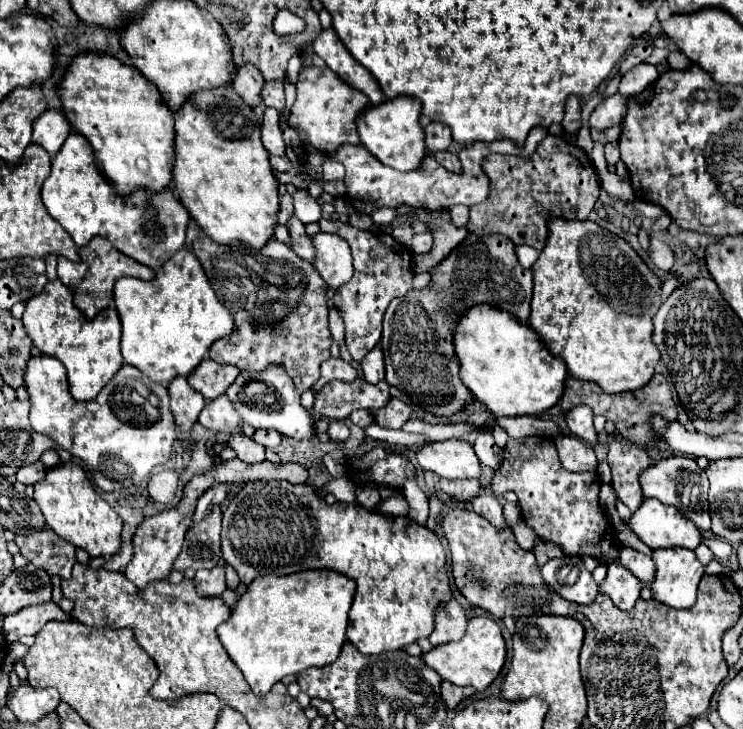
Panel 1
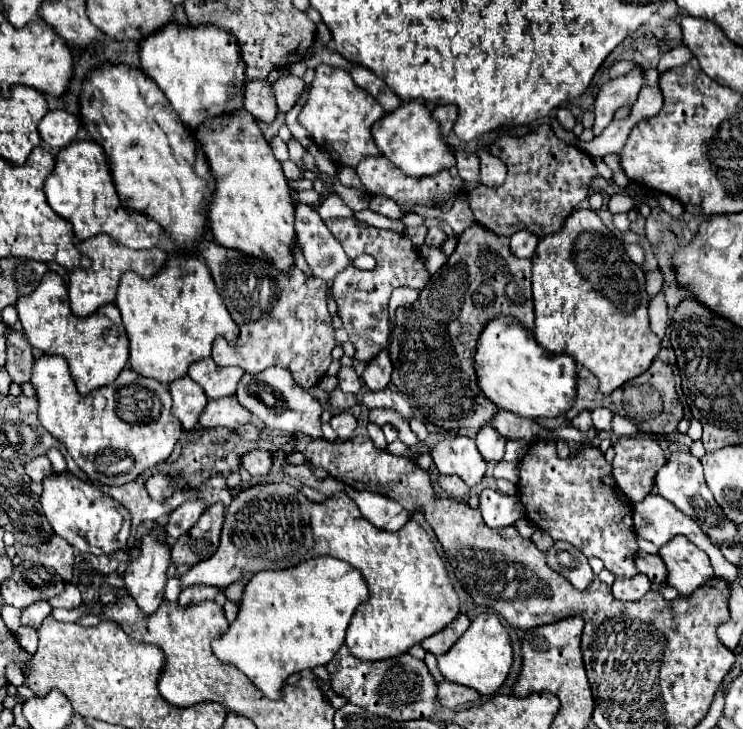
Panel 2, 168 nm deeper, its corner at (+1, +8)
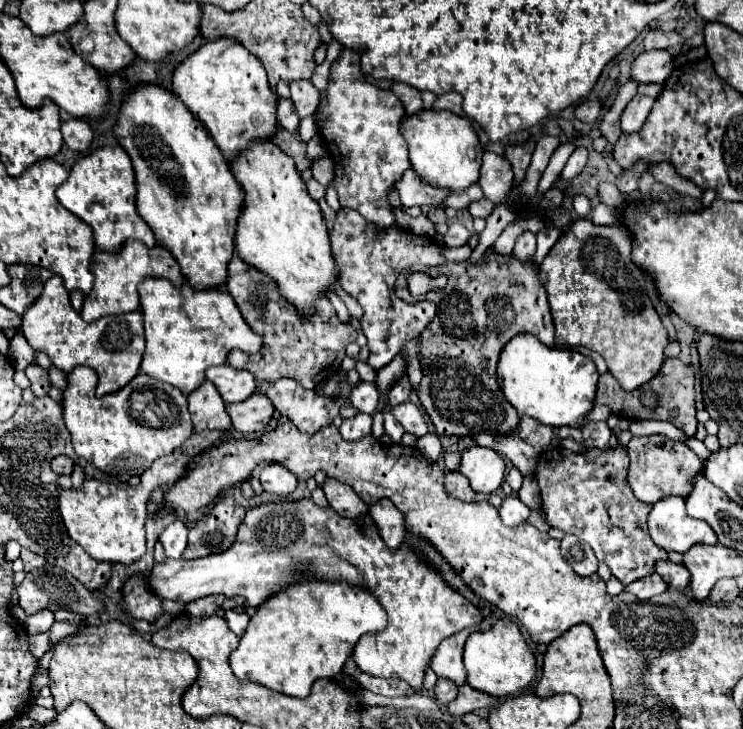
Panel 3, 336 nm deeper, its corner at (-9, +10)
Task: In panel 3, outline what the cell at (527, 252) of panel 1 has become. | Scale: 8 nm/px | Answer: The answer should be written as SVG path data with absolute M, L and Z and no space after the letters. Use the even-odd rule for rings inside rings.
M526 231L524 235L518 237L516 247L514 247L514 255L520 261L532 261L536 253L536 235L532 231Z

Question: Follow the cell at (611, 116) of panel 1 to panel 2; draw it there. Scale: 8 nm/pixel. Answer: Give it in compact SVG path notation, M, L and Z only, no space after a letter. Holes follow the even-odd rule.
M638 65L626 75L610 79L606 85L602 85L596 97L596 107L594 107L594 113L596 113L594 133L596 135L612 121L618 107L632 105L636 101L642 85L644 85L644 69Z

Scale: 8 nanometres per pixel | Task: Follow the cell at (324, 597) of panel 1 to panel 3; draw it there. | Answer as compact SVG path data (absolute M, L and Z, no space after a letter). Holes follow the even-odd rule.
M308 579L272 593L250 617L240 645L230 655L238 679L260 683L290 697L308 697L318 677L334 677L364 633L386 627L386 611L370 589L348 581Z

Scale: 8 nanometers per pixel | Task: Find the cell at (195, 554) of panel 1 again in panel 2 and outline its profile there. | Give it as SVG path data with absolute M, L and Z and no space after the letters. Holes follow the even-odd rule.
M224 503L210 505L192 531L184 533L172 547L174 565L196 565L210 559L220 543L220 529L224 523Z

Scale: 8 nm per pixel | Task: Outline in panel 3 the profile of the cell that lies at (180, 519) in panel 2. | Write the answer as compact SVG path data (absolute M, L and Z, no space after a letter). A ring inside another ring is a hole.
M176 519L172 521L160 535L160 543L164 545L164 553L170 557L170 559L180 559L184 549L186 549L186 541L188 541L188 531L190 531L190 525L188 521L182 521L182 519Z

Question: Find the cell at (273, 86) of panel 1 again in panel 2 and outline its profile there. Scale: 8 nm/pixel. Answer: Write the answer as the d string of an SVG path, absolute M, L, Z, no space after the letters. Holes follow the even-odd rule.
M288 75L288 77L280 77L272 87L274 87L274 93L276 93L276 103L278 103L278 109L280 113L288 113L298 97L302 95L304 90L303 77L296 77L296 75Z

